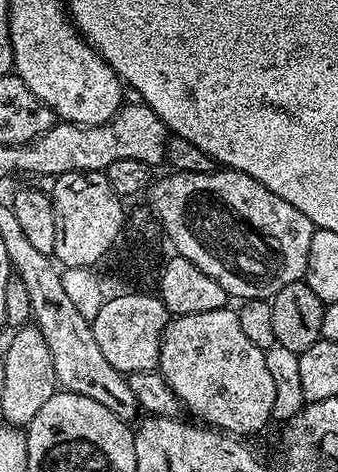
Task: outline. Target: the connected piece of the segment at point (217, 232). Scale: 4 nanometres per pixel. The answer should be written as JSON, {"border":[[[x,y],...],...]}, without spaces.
{"border":[[[224,167],[214,173],[178,173],[172,171],[169,174],[169,177],[164,177],[161,181],[159,178],[149,188],[146,194],[146,200],[149,201],[147,201],[147,204],[152,212],[155,213],[162,233],[165,233],[172,240],[172,245],[176,248],[173,250],[179,256],[190,259],[190,263],[194,263],[194,267],[199,267],[200,270],[206,271],[206,275],[210,275],[210,279],[214,279],[214,283],[222,283],[222,287],[228,292],[229,298],[251,299],[253,297],[263,297],[271,299],[278,291],[282,291],[282,287],[286,287],[290,283],[303,278],[308,256],[310,255],[310,239],[314,232],[314,226],[310,219],[306,219],[306,215],[302,215],[302,211],[290,207],[290,203],[286,203],[286,199],[278,199],[278,195],[274,195],[274,191],[262,187],[262,183],[258,183],[258,179],[254,179],[245,173],[240,173],[236,169]]]}

